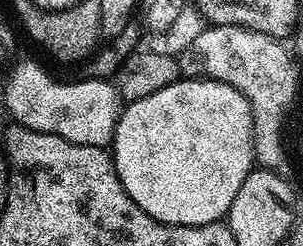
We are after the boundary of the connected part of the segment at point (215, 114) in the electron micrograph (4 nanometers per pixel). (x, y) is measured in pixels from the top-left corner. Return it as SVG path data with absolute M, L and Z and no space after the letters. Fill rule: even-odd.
M176 80L168 87L164 87L164 91L156 91L156 95L148 95L148 99L136 99L129 102L119 112L112 142L112 156L116 175L120 179L124 191L128 191L131 199L152 219L162 221L166 225L207 225L213 221L221 222L229 214L232 199L236 199L236 191L240 191L240 183L244 183L244 179L256 165L254 160L254 124L251 119L250 104L231 85L225 85L219 81Z

